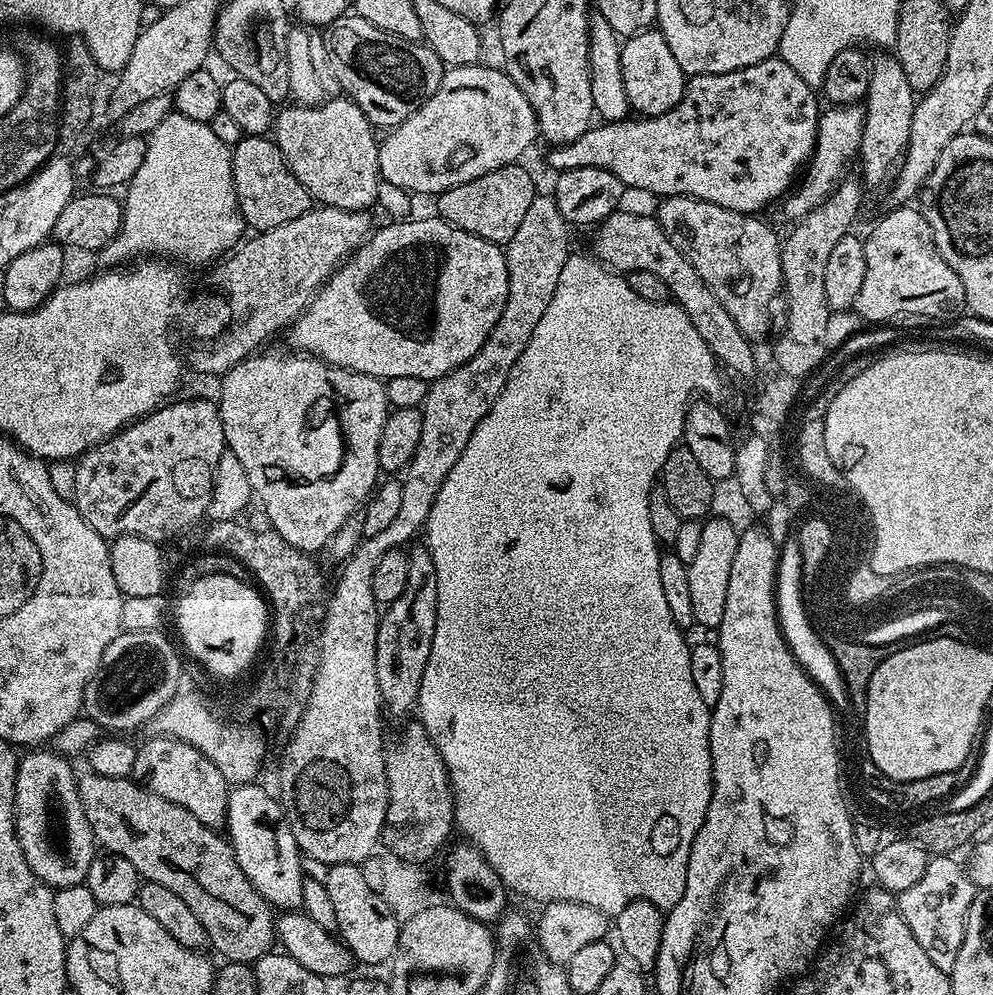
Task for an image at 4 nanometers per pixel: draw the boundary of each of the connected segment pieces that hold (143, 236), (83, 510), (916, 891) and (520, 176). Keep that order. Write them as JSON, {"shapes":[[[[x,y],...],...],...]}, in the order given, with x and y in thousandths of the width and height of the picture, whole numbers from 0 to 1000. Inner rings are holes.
{"shapes":[[[[172,112],[168,119],[161,124],[157,130],[148,138],[145,146],[145,158],[143,167],[139,167],[139,175],[129,182],[127,186],[129,194],[123,197],[123,208],[125,211],[125,221],[121,224],[121,233],[115,241],[112,241],[107,250],[107,256],[113,261],[125,261],[128,257],[133,257],[136,253],[149,253],[145,255],[160,255],[162,258],[178,257],[181,261],[186,261],[189,265],[209,265],[212,266],[219,259],[233,254],[235,250],[243,244],[244,238],[248,233],[246,217],[240,207],[240,199],[236,191],[236,175],[234,174],[234,149],[228,144],[222,142],[216,131],[211,131],[209,125],[195,123],[195,119],[187,119],[182,113]]],[[[217,401],[173,405],[166,405],[110,442],[90,450],[76,463],[77,475],[73,478],[72,497],[79,517],[83,517],[86,525],[100,539],[142,539],[148,543],[166,545],[172,539],[179,538],[184,531],[208,520],[213,489],[218,483],[218,469],[228,453],[222,411]]],[[[939,860],[933,870],[933,878],[916,890],[916,894],[908,894],[902,901],[902,910],[916,931],[916,939],[928,955],[933,955],[933,963],[945,971],[945,975],[958,979],[961,967],[965,967],[965,955],[969,955],[969,947],[973,939],[973,923],[977,911],[984,898],[983,887],[975,881],[972,869],[959,860]]],[[[524,163],[511,165],[502,171],[493,171],[493,175],[485,175],[485,179],[465,183],[465,187],[442,194],[437,201],[438,216],[458,229],[489,239],[495,245],[511,246],[512,241],[518,239],[518,231],[526,227],[526,218],[542,195],[535,175],[526,166]]]]}

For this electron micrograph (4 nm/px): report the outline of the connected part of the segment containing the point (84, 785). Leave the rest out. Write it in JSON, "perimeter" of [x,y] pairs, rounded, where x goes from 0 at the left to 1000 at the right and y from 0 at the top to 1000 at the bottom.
{"perimeter":[[[96,778],[82,779],[79,784],[81,793],[81,805],[83,806],[83,814],[87,814],[87,826],[91,826],[93,831],[93,839],[97,842],[97,847],[105,856],[114,856],[123,862],[127,862],[127,866],[131,866],[131,870],[135,870],[135,874],[139,874],[139,878],[150,888],[158,888],[159,890],[167,890],[167,894],[171,894],[175,898],[179,898],[179,903],[183,903],[183,907],[187,907],[187,911],[191,911],[191,915],[195,915],[195,920],[199,922],[199,927],[203,927],[203,935],[207,935],[209,940],[209,949],[220,960],[227,966],[236,968],[244,968],[249,970],[257,970],[260,963],[264,963],[267,957],[275,956],[278,944],[278,926],[276,914],[273,909],[269,909],[264,903],[264,898],[260,898],[260,894],[256,894],[256,890],[252,886],[252,882],[248,882],[248,878],[244,878],[244,870],[240,870],[238,860],[234,856],[234,849],[219,833],[208,832],[203,826],[199,826],[199,822],[195,822],[195,818],[191,818],[191,814],[187,814],[183,810],[179,810],[175,806],[167,806],[167,802],[159,802],[159,798],[155,798],[148,790],[142,790],[138,785],[130,782],[107,782],[106,780],[98,780]]]}

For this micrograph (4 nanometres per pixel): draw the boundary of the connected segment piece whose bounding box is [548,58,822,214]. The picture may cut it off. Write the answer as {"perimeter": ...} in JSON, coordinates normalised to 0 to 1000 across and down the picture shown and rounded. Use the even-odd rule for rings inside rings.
{"perimeter":[[[784,58],[768,60],[759,66],[751,66],[731,74],[698,76],[690,83],[689,93],[685,102],[675,111],[671,111],[671,115],[663,115],[652,119],[633,119],[622,123],[608,123],[603,126],[605,129],[593,127],[587,135],[582,139],[578,139],[578,143],[557,148],[555,150],[556,154],[552,157],[552,165],[556,169],[560,169],[561,174],[578,171],[586,167],[609,169],[614,171],[614,175],[618,175],[618,179],[626,182],[629,190],[632,191],[646,189],[649,193],[658,193],[661,199],[698,197],[704,201],[719,203],[719,207],[731,207],[731,211],[739,211],[750,215],[765,215],[768,214],[768,209],[781,199],[785,201],[795,196],[796,190],[803,184],[808,170],[818,160],[818,152],[822,146],[822,136],[824,135],[824,123],[828,112],[827,106],[822,106],[822,96],[823,93],[818,87],[812,82],[808,82],[808,78],[804,78],[804,73],[801,70],[796,70],[796,66],[792,66],[792,62]]]}

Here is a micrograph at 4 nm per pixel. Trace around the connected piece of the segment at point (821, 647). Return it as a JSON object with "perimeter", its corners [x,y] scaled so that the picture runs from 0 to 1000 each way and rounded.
{"perimeter":[[[791,542],[790,547],[784,552],[781,569],[781,616],[783,617],[785,632],[802,664],[824,688],[831,701],[838,706],[842,706],[842,703],[849,705],[853,695],[851,687],[848,685],[847,674],[844,673],[839,658],[836,657],[829,643],[823,638],[814,619],[808,598],[808,579],[806,553],[799,543]]]}

